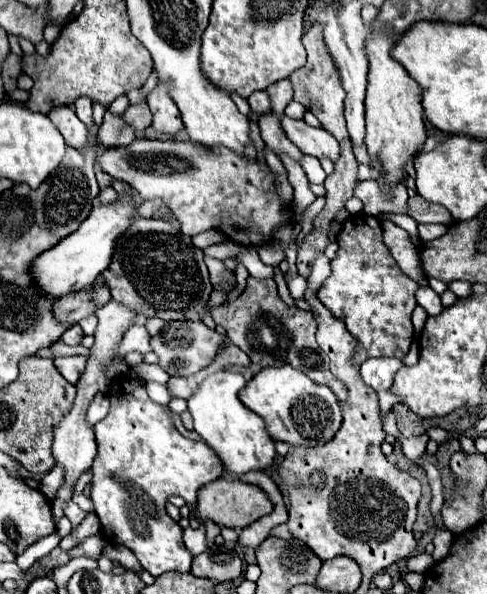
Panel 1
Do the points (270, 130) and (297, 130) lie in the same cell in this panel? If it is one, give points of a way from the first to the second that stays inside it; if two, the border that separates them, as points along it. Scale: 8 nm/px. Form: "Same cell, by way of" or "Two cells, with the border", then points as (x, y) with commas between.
Two cells, with the border (279, 116), (279, 124), (282, 126), (286, 137), (302, 151), (303, 155)

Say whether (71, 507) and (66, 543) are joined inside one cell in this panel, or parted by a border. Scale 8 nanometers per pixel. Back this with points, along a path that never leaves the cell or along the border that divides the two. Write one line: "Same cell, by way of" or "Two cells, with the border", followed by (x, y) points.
Two cells, with the border (72, 530), (79, 526), (79, 524), (85, 519), (88, 513)

